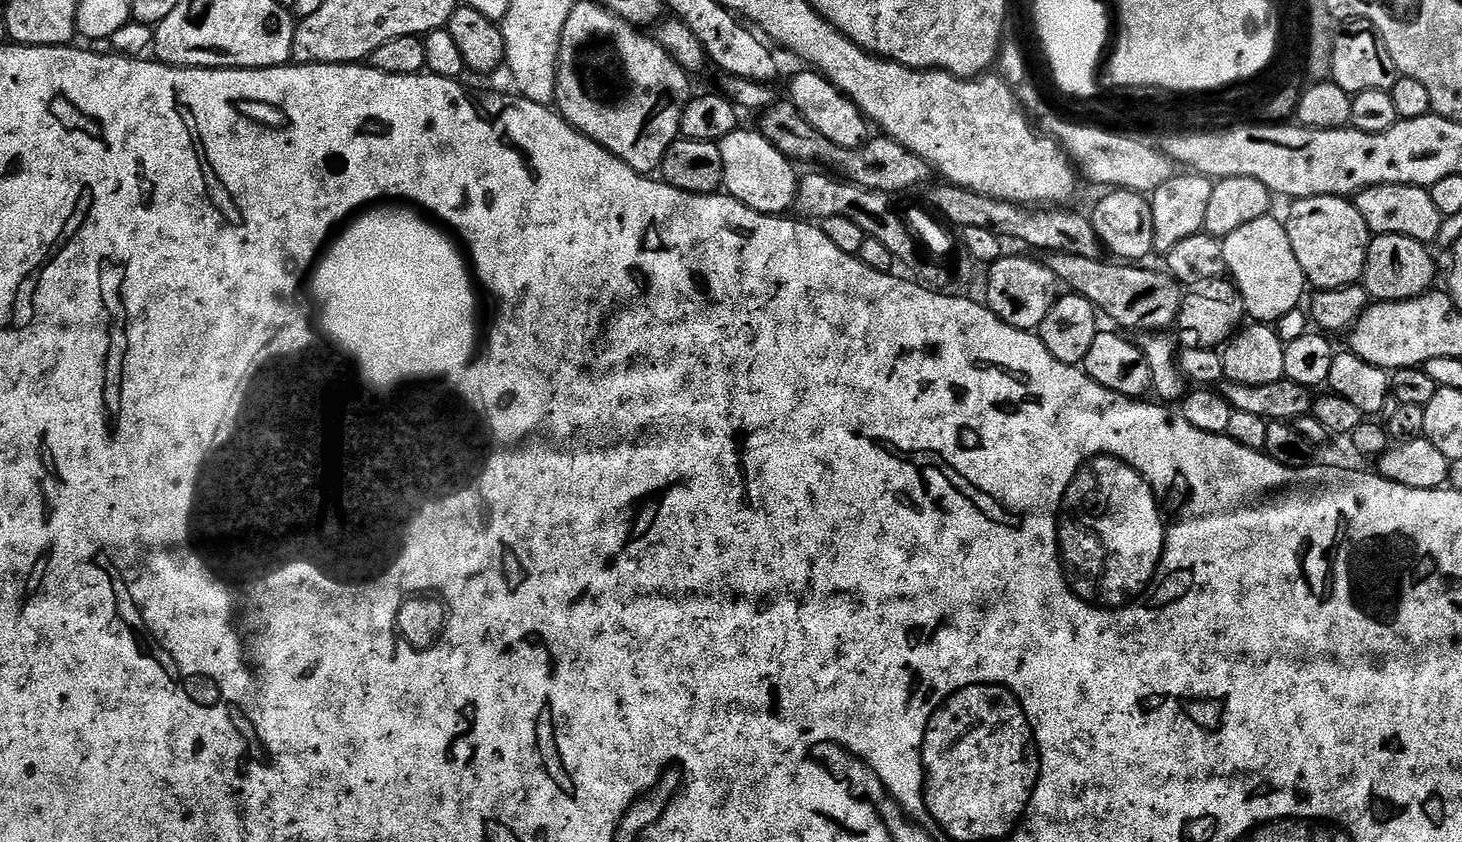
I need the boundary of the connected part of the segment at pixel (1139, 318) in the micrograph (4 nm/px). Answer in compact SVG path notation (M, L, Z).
M1065 252L1049 255L1046 263L1069 293L1089 300L1097 313L1105 312L1117 324L1113 324L1117 329L1135 334L1162 332L1171 329L1180 316L1181 285L1163 271L1151 272L1144 268L1148 266L1113 262L1108 258L1078 258Z

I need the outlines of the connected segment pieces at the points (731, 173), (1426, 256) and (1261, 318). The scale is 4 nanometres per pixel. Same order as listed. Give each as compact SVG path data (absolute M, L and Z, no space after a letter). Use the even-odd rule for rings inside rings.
M737 126L719 142L722 152L723 191L742 206L758 210L763 216L778 216L796 203L798 168L793 161L782 154L759 130L752 132L744 126ZM797 171L797 172L796 172Z
M1386 234L1385 236L1373 235L1368 241L1368 253L1364 263L1364 274L1362 277L1362 287L1368 291L1369 297L1373 301L1382 300L1409 300L1425 296L1433 291L1436 280L1436 260L1431 256L1429 245L1418 242L1409 236L1402 234Z
M1269 214L1258 218L1258 222L1250 222L1222 240L1227 275L1241 296L1245 313L1256 322L1275 322L1282 314L1301 307L1300 299L1306 289L1302 266L1298 266L1298 258L1294 258L1290 238L1283 223L1274 217Z

